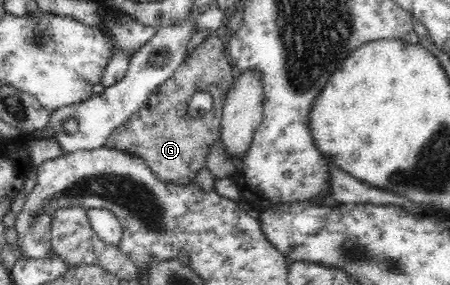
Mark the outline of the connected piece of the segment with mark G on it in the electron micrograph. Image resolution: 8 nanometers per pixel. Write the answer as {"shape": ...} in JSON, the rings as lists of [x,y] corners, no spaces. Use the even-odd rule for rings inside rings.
{"shape":[[[220,33],[209,35],[170,79],[154,89],[148,101],[124,125],[114,129],[105,146],[146,160],[150,170],[163,182],[188,185],[205,166],[210,147],[220,139],[220,121],[227,90],[234,83],[235,76],[227,55],[225,37]],[[207,90],[212,92],[212,109],[193,118],[188,113],[188,101],[194,93]]]}

